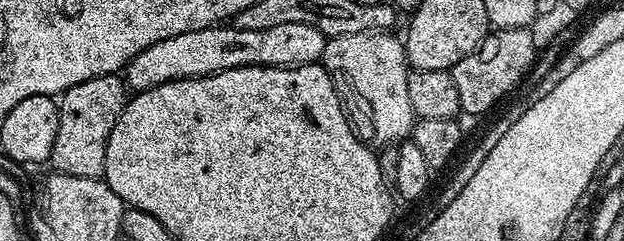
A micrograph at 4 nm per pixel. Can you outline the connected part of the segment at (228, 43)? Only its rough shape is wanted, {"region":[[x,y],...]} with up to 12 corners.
{"region":[[311,23],[171,35],[123,76],[140,91],[248,65],[312,65]]}

